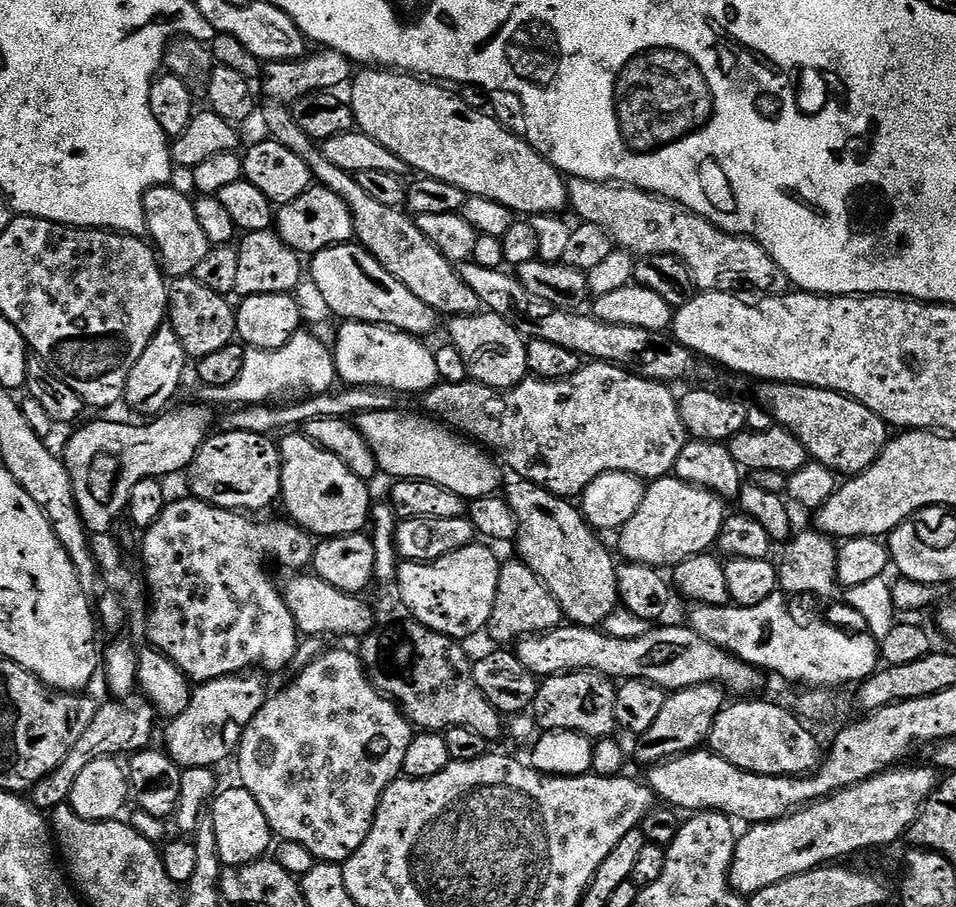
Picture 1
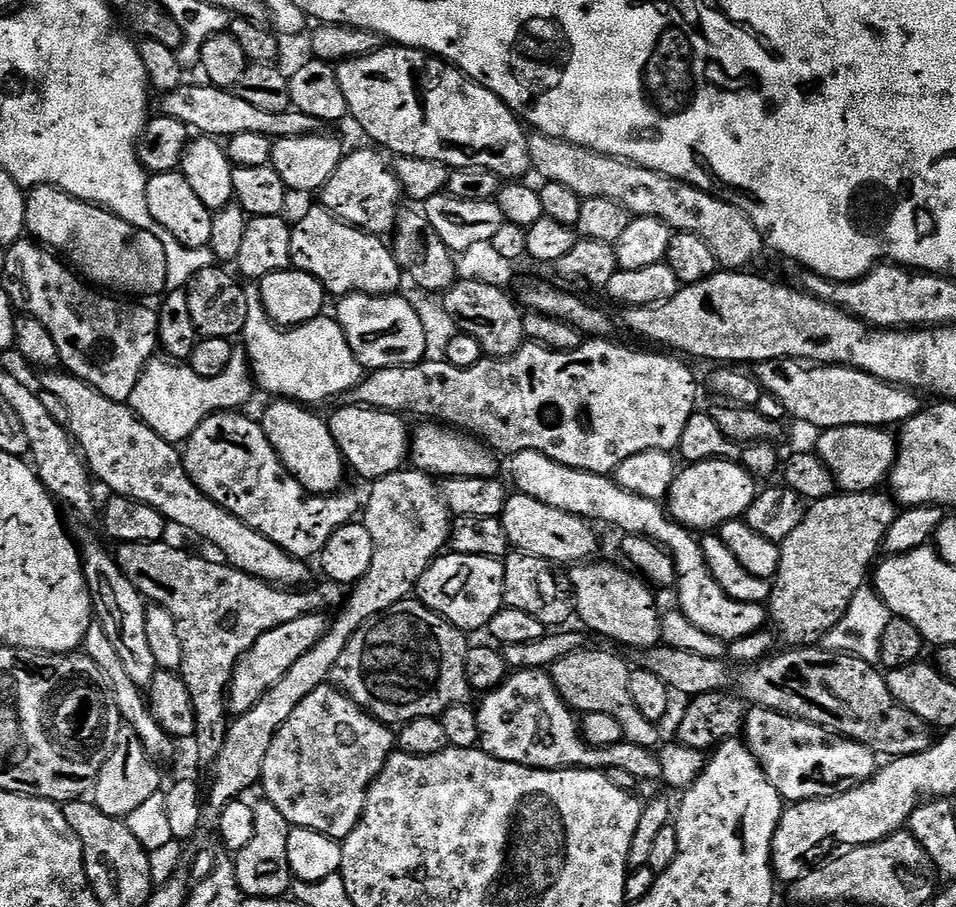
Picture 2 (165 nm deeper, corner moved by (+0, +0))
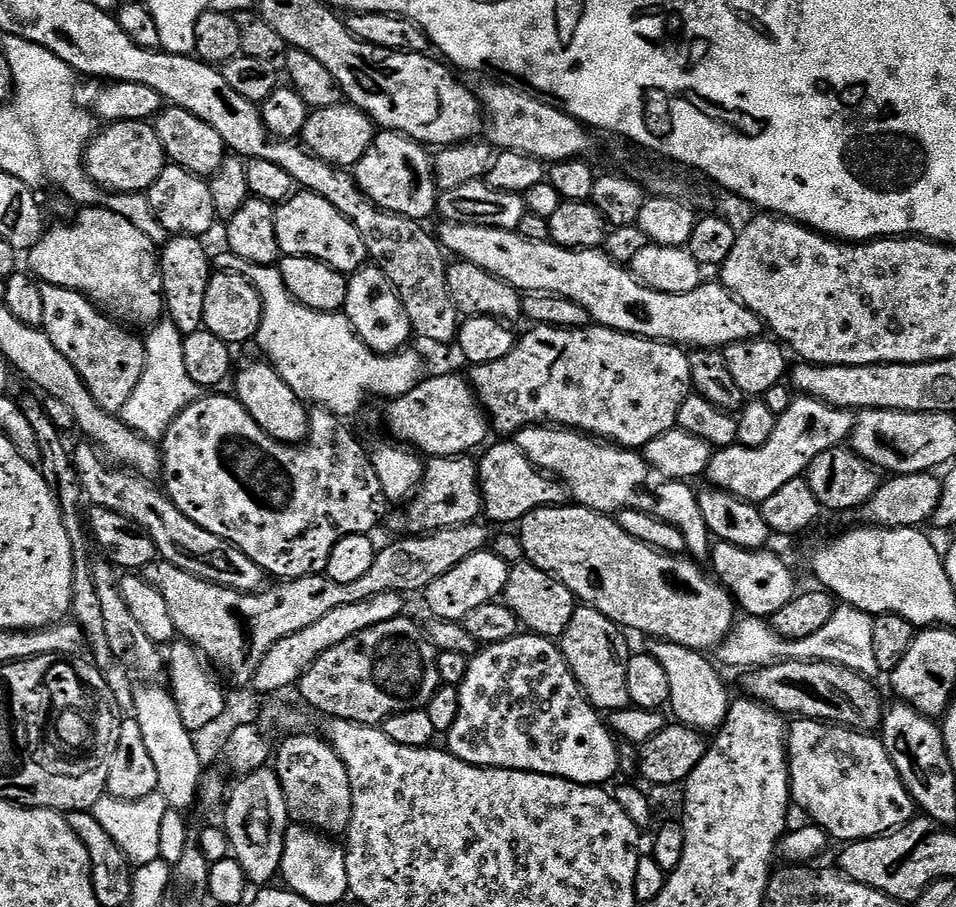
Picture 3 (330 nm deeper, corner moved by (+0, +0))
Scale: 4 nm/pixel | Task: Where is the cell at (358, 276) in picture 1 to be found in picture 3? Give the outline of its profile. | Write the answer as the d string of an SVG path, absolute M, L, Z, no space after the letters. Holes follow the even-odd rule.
M301 191L293 194L276 208L276 229L278 230L278 246L285 256L305 256L318 262L326 262L334 270L351 274L365 267L369 259L366 242L358 230L326 198L318 198L318 194Z

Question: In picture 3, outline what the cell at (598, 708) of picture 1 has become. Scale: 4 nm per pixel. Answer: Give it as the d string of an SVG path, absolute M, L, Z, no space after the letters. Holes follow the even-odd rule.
M587 606L577 607L570 626L559 637L558 647L574 674L576 684L590 701L593 708L601 713L617 712L632 704L630 690L626 690L626 666L630 649L620 625L615 624L606 614Z

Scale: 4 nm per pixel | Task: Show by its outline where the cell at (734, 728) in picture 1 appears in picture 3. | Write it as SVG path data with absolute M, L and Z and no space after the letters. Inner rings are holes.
M796 718L791 721L790 727L786 732L786 747L788 749L788 782L790 785L790 800L796 804L809 816L811 823L822 831L827 832L833 841L851 842L854 840L869 840L875 836L882 836L892 832L895 828L901 828L903 824L909 824L917 815L916 803L912 801L912 796L906 790L898 770L894 770L894 762L890 754L886 754L886 746L880 740L879 735L866 732L855 732L852 728L842 728L835 724L829 724L823 720L806 720Z

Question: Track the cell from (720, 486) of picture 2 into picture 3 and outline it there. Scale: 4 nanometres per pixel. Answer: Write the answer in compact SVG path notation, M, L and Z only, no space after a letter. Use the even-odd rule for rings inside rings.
M797 395L789 408L777 415L774 434L770 434L762 446L747 448L735 443L731 448L713 451L706 473L707 483L759 506L783 484L804 476L810 462L814 462L822 450L841 447L851 437L853 423L854 416L849 409L835 408L812 396Z

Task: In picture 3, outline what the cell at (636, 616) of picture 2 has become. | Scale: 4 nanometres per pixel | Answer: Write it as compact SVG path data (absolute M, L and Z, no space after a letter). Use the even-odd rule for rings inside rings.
M656 642L651 646L653 648L650 648L650 655L658 658L662 670L666 670L667 680L670 681L668 704L676 715L673 717L687 728L695 728L697 732L715 733L723 724L730 703L728 688L724 685L723 678L716 673L717 665L711 659L708 661L709 657L705 653L695 652L677 644Z

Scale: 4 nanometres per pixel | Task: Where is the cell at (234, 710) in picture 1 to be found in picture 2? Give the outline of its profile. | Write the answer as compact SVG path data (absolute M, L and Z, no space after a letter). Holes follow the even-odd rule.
M313 614L294 618L294 622L286 622L262 634L262 638L254 642L252 649L240 659L232 675L232 685L228 688L228 707L233 713L249 712L285 676L294 662L298 662L302 654L309 652L328 633L330 620L324 616L327 615Z

